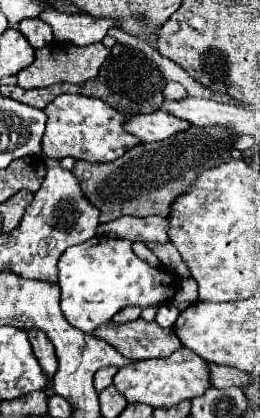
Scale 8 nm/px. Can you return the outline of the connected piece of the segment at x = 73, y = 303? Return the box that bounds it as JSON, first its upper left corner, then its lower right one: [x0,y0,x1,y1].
[58,236,178,334]

